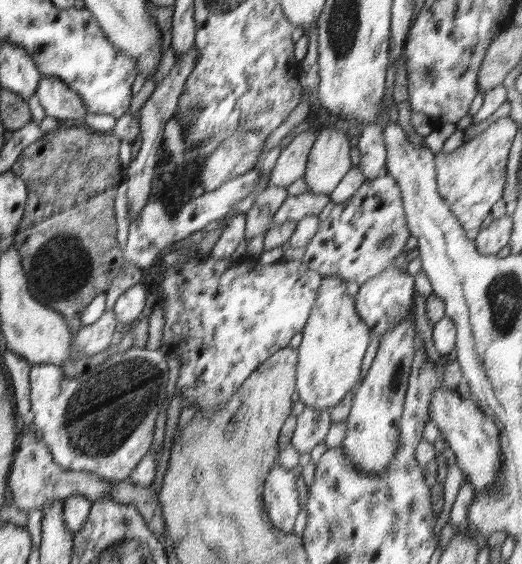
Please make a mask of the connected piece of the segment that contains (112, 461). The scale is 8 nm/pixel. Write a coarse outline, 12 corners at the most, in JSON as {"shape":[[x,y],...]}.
{"shape":[[160,348],[68,378],[29,370],[33,427],[69,471],[125,480],[167,398]]}

